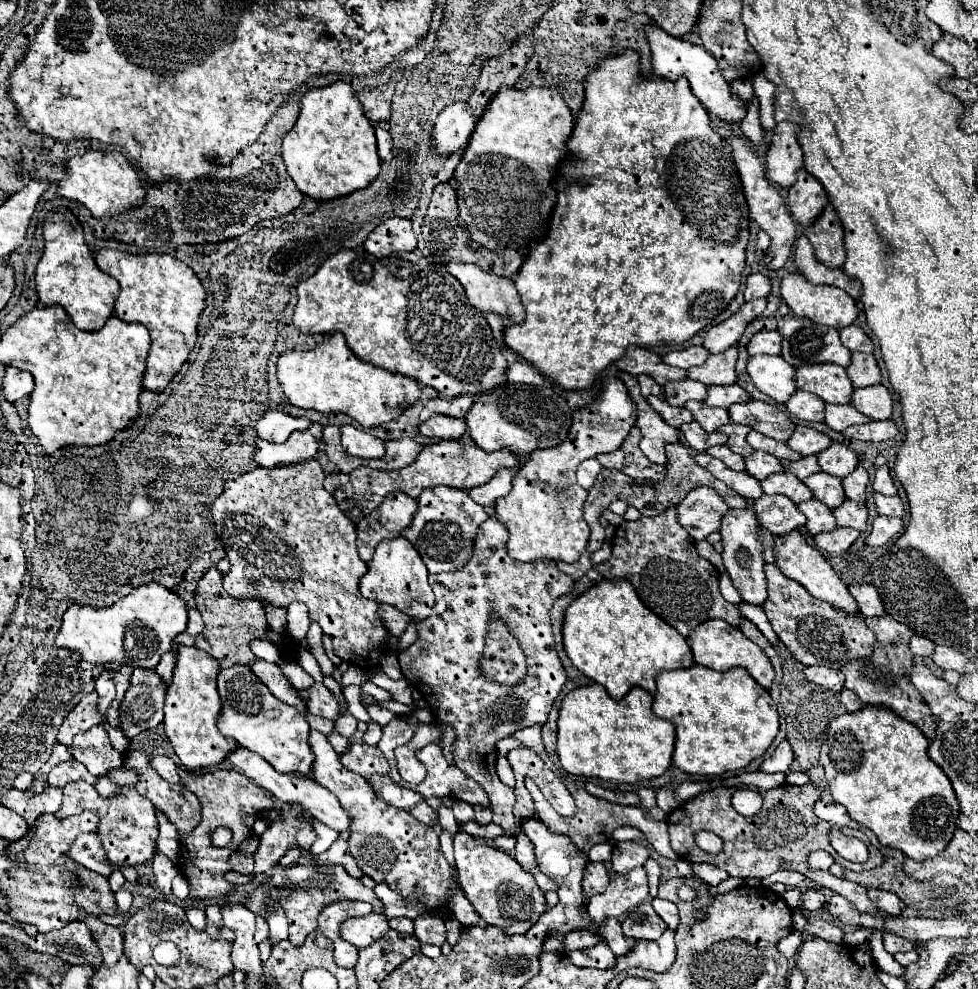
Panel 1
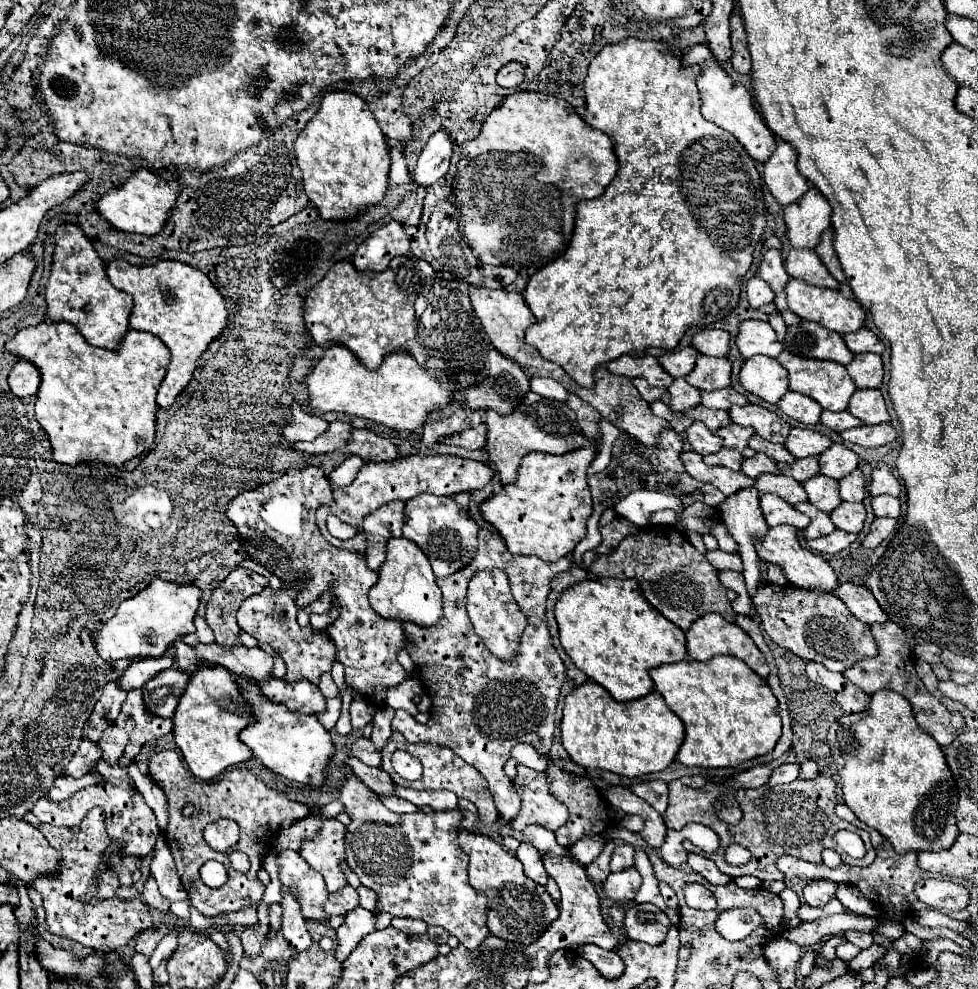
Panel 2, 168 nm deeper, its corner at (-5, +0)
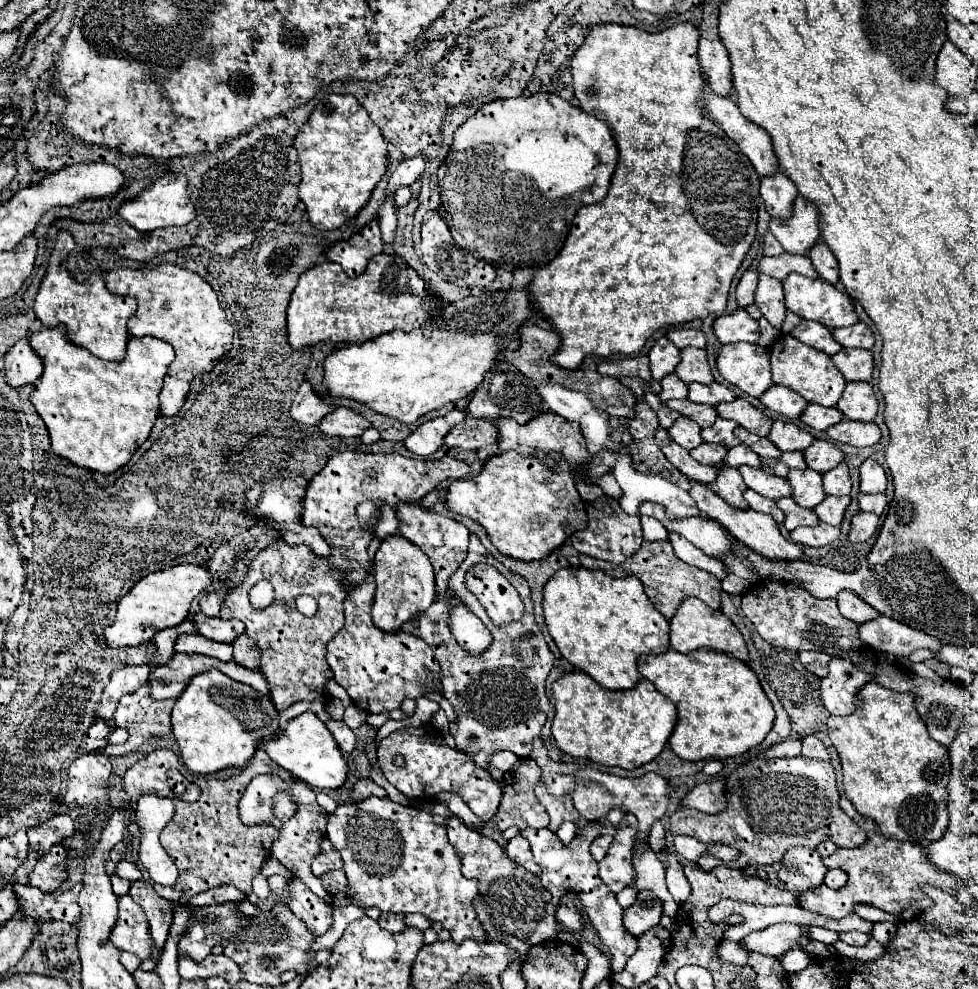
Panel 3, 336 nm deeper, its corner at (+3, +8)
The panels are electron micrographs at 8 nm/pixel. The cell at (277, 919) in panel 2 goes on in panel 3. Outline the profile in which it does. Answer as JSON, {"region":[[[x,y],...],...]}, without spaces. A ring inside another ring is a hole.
{"region":[[[261,873],[256,875],[252,881],[253,892],[259,899],[265,899],[270,894],[270,888],[267,882],[267,878]]]}

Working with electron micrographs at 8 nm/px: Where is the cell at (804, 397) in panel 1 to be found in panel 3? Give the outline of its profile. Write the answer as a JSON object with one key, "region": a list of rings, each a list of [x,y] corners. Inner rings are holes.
{"region":[[[772,385],[768,391],[764,391],[760,401],[770,411],[776,411],[776,413],[790,417],[790,419],[798,419],[808,405],[808,401],[804,401],[802,395],[796,395],[792,389],[780,387],[780,385]]]}

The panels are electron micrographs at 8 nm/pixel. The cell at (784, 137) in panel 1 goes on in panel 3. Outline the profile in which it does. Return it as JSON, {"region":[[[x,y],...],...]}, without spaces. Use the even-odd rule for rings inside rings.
{"region":[[[778,169],[768,177],[760,177],[760,195],[764,199],[766,211],[772,217],[788,217],[798,191],[792,179],[788,179],[788,175]]]}

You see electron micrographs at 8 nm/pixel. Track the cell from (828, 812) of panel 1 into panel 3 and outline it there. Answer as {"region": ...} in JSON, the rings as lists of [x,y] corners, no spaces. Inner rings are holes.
{"region":[[[842,797],[840,799],[840,809],[850,815],[868,835],[866,845],[856,847],[856,849],[838,849],[836,853],[832,853],[830,857],[824,857],[824,865],[826,867],[840,867],[848,873],[848,883],[842,889],[830,889],[826,885],[820,885],[816,889],[808,889],[800,895],[800,905],[812,913],[820,913],[824,917],[832,917],[832,919],[842,919],[846,915],[850,915],[854,911],[856,905],[860,903],[868,903],[874,905],[882,911],[888,911],[892,915],[896,915],[900,921],[910,921],[916,919],[918,913],[922,913],[924,909],[928,909],[932,905],[932,899],[926,897],[918,885],[920,883],[930,883],[936,885],[952,895],[958,893],[960,885],[958,879],[950,873],[938,871],[924,855],[924,849],[916,843],[910,841],[894,841],[894,839],[886,839],[880,829],[876,827],[874,821],[864,819],[854,805]]]}

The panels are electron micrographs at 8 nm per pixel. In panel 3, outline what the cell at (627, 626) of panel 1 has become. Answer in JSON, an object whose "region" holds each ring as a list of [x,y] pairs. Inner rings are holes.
{"region":[[[584,567],[560,569],[544,587],[544,617],[550,637],[558,645],[560,653],[580,671],[588,673],[604,689],[632,689],[638,679],[636,661],[642,653],[666,653],[670,649],[670,623],[650,603],[642,583],[636,577],[614,579],[602,571],[588,571]]]}

